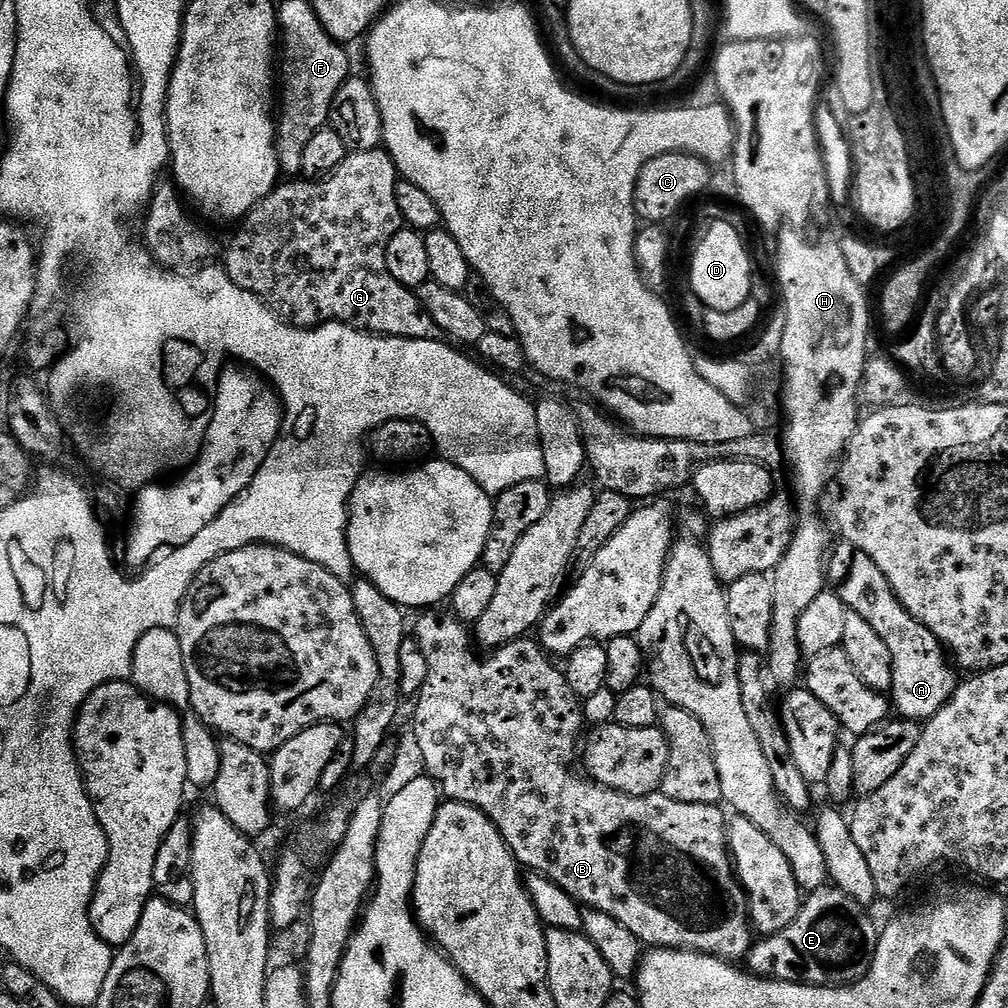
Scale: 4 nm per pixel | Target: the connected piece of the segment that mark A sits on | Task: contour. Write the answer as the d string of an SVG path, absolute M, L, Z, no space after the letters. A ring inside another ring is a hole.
M837 543L826 560L826 580L831 591L842 598L850 612L866 618L866 623L886 642L892 659L890 700L905 720L927 722L956 692L957 669L950 663L949 653L940 639L920 620L915 620L894 594L886 574L874 566L873 560L858 546Z

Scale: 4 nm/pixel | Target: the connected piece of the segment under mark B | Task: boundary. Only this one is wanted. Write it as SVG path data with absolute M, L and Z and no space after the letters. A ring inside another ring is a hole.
M428 610L417 616L420 617L417 618L416 624L414 620L414 639L426 658L428 669L426 682L415 701L417 704L416 713L412 716L412 732L416 735L416 748L420 751L421 762L424 763L423 771L439 786L441 793L449 801L469 804L482 810L482 814L486 814L486 818L494 822L498 834L502 834L506 846L514 854L521 869L550 878L550 882L562 886L562 890L566 890L566 894L573 896L577 904L584 908L597 908L602 910L602 914L610 914L610 918L618 918L618 922L622 922L622 926L626 926L630 934L638 937L641 945L684 948L687 952L701 952L729 962L743 961L752 949L754 929L750 919L748 895L744 893L743 886L736 878L736 870L732 867L732 855L728 853L725 809L714 804L674 802L674 798L666 798L661 791L651 792L648 796L623 796L620 792L595 784L579 771L576 773L572 767L575 764L577 767L582 737L586 732L586 721L581 715L582 700L567 684L565 673L552 665L553 657L540 647L539 639L512 640L509 644L503 644L480 657L481 653L474 647L469 629L455 616L443 616L440 610Z

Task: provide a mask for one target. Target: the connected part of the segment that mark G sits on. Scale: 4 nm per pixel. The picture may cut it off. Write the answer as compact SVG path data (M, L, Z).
M379 147L374 150L349 152L342 166L338 166L338 170L334 170L330 176L320 179L300 178L295 182L284 182L288 184L281 183L257 208L253 208L244 217L237 227L241 228L233 234L232 241L228 244L228 253L225 254L224 260L222 256L222 267L228 272L234 286L242 286L242 290L260 297L281 320L285 320L295 328L315 328L318 324L348 324L351 328L358 328L361 332L371 332L378 336L397 336L407 340L440 340L442 333L438 322L434 322L434 318L426 314L415 291L402 286L402 282L398 282L395 278L390 278L390 270L386 270L386 246L390 246L390 238L394 238L394 234L398 234L398 230L405 227L402 214L398 210L397 179L396 163L392 161L392 155L383 147Z

